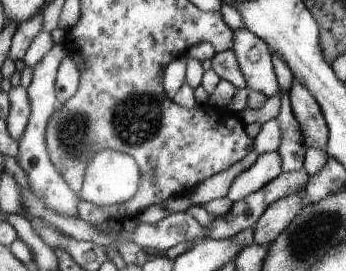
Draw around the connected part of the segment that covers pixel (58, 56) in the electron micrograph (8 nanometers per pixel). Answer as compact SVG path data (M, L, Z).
M53 45L33 67L33 77L31 77L31 85L27 87L27 97L31 101L31 117L25 125L25 131L21 135L19 141L19 167L27 173L31 189L45 201L47 207L51 207L53 211L67 215L67 217L77 217L75 205L77 201L89 201L97 207L113 207L115 203L123 203L125 199L129 199L135 191L137 191L137 183L139 183L139 167L135 165L135 161L119 151L111 151L107 147L99 147L89 161L85 163L85 173L83 173L83 185L79 195L71 193L67 183L63 181L63 177L59 175L59 171L55 169L55 165L51 163L51 157L47 153L47 143L45 143L45 131L47 131L47 123L53 117L53 111L57 111L55 105L55 77L57 77L57 69L61 65L61 61L65 57L69 57L69 47L67 45Z

